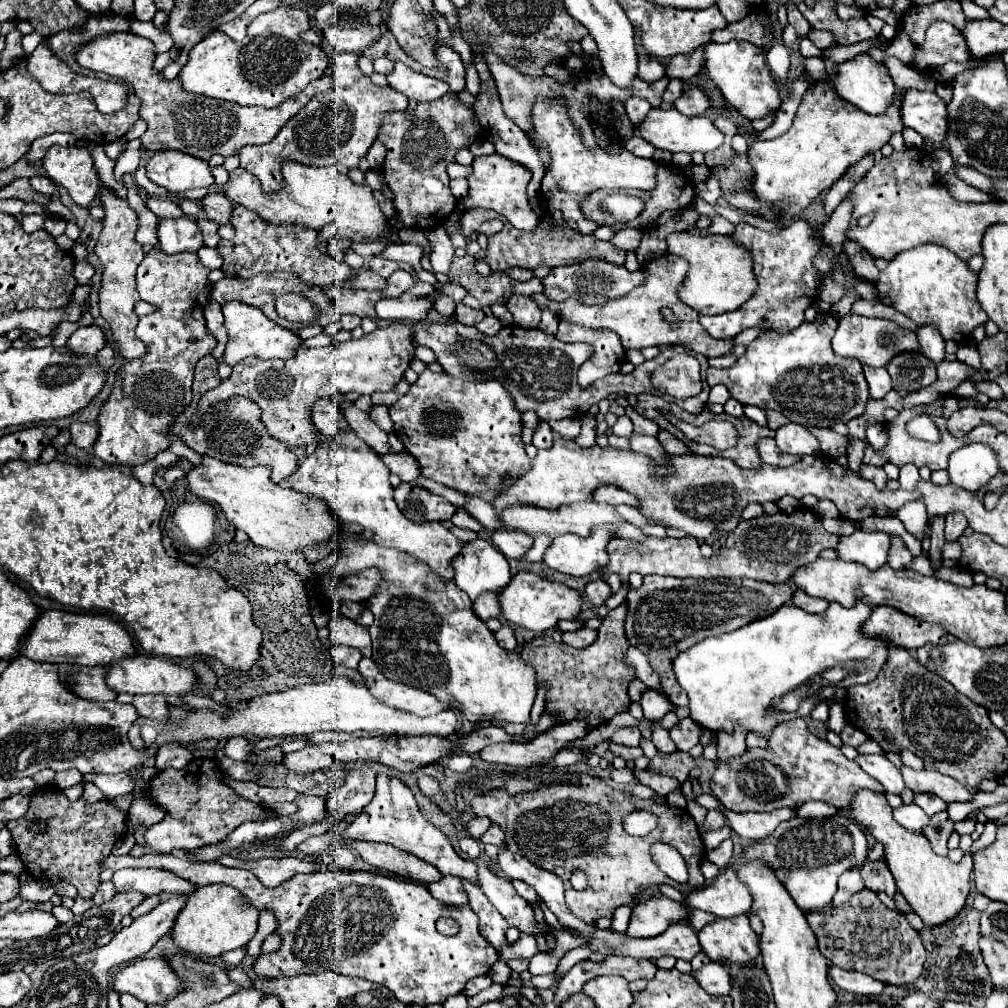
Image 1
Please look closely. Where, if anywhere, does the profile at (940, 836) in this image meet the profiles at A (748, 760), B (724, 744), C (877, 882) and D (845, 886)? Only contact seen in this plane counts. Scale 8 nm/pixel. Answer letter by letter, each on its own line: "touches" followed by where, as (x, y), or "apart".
A: apart
B: apart
C: apart
D: apart

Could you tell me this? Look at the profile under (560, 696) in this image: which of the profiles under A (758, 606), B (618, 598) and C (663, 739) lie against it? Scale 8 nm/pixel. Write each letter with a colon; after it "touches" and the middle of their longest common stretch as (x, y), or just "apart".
A: touches (624, 623)
B: touches (618, 605)
C: apart

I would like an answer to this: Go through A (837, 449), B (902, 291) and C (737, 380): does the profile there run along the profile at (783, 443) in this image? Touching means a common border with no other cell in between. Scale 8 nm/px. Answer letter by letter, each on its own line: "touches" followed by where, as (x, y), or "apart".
A: touches (814, 437)
B: apart
C: touches (799, 423)

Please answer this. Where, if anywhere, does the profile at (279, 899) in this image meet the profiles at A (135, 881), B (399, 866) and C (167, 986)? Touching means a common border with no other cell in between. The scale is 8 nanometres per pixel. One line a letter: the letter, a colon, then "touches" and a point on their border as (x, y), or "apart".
A: touches (160, 867)
B: touches (412, 880)
C: apart

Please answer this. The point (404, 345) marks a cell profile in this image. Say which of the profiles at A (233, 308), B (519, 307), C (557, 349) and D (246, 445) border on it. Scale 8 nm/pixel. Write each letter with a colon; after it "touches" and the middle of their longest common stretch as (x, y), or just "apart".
A: touches (267, 358)
B: apart
C: touches (414, 334)
D: touches (260, 417)

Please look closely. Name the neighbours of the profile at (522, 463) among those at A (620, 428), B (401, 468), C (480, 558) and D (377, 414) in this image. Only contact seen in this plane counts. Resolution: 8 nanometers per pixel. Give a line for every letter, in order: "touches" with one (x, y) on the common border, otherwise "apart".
A: apart
B: touches (415, 459)
C: apart
D: touches (391, 420)

